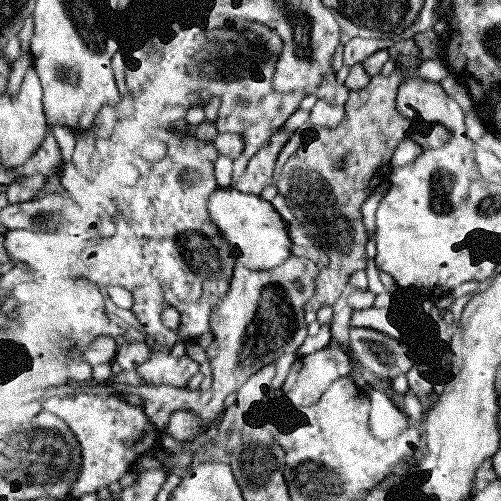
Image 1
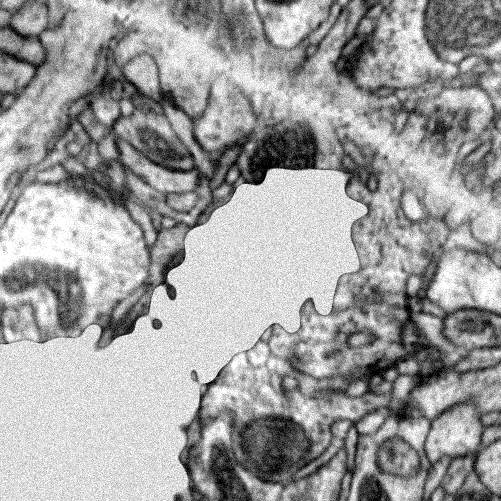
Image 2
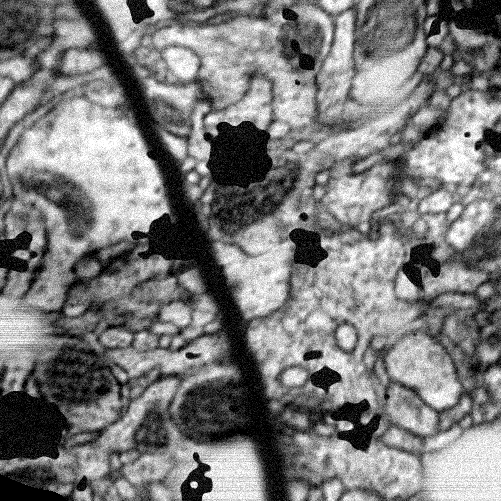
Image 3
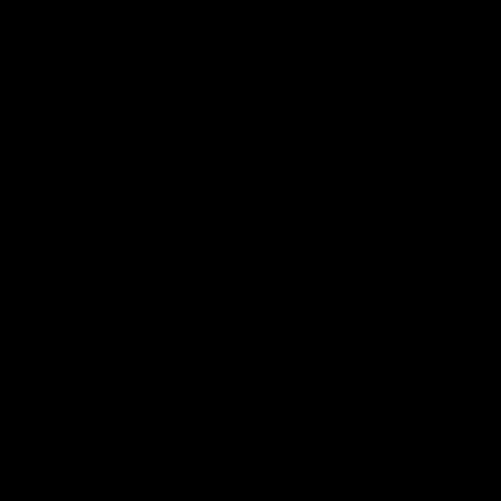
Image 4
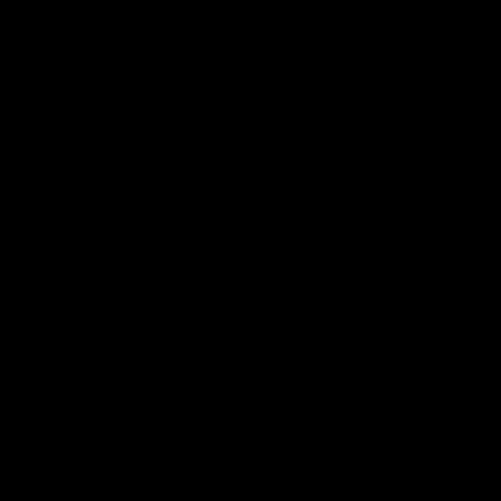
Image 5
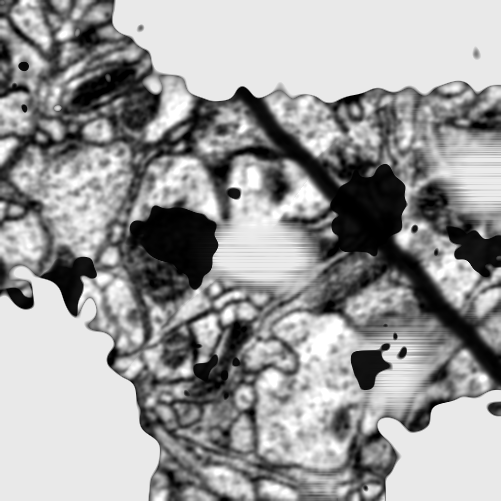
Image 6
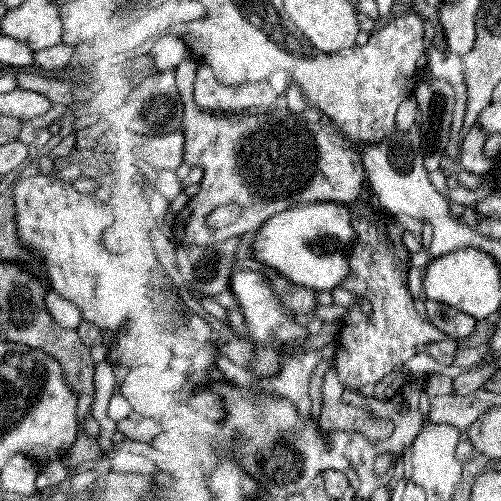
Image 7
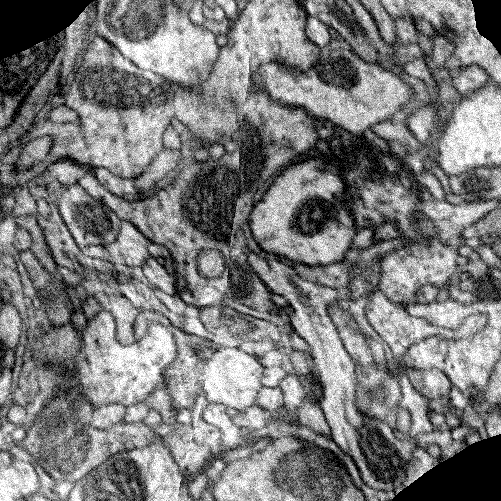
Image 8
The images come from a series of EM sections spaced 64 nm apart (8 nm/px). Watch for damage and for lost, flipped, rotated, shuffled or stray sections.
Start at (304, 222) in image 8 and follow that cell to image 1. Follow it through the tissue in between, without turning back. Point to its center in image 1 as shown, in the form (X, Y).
(255, 234)

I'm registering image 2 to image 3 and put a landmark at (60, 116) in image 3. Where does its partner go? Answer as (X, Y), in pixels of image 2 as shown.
(24, 206)

